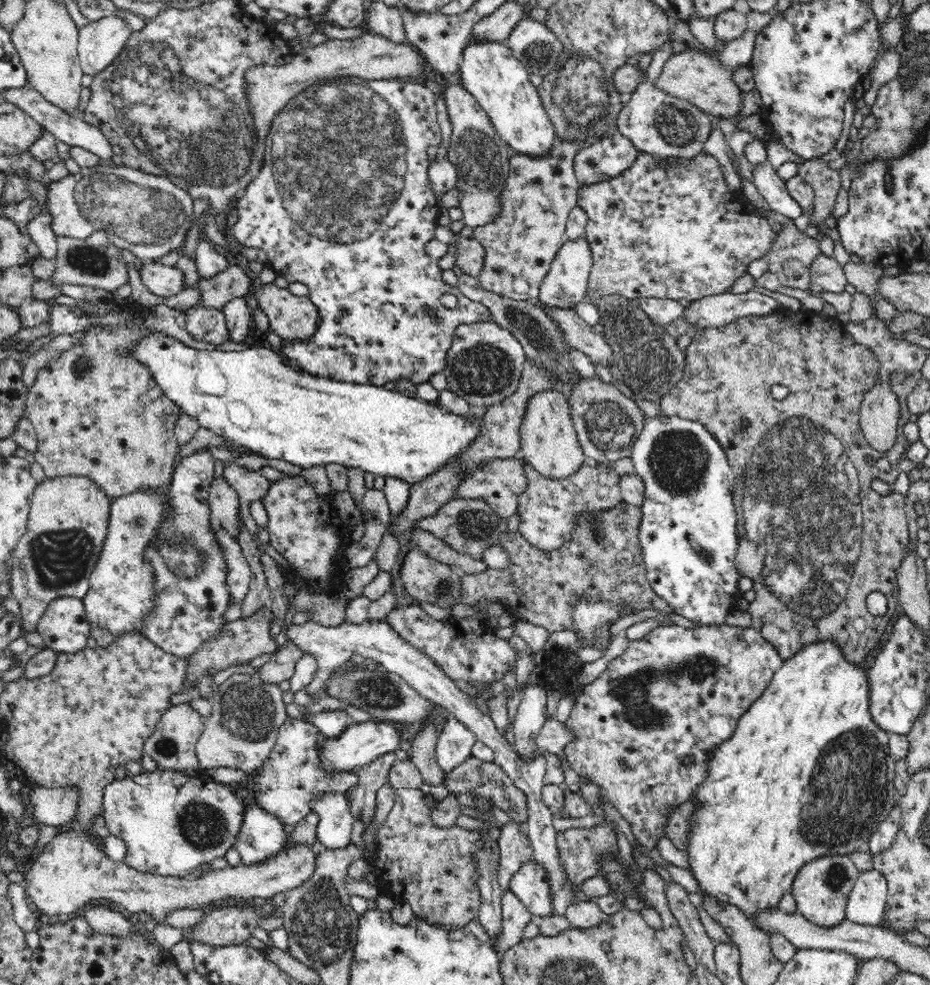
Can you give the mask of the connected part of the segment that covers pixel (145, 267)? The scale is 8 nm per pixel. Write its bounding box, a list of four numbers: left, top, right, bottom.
[138,260,183,296]

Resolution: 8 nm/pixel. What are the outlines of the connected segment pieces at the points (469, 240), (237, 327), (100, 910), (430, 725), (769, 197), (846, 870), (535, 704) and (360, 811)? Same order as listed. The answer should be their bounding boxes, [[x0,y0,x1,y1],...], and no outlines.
[[456,226,484,278],[224,297,250,344],[81,905,134,938],[409,721,444,784],[752,161,802,219],[791,855,859,926],[514,684,546,763],[348,750,396,826]]

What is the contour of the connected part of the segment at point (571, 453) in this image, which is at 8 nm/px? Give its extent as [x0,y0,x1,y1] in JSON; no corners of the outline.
[519,389,585,480]

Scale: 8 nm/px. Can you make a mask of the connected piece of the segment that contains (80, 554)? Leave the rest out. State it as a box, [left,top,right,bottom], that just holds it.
[8,476,111,631]

